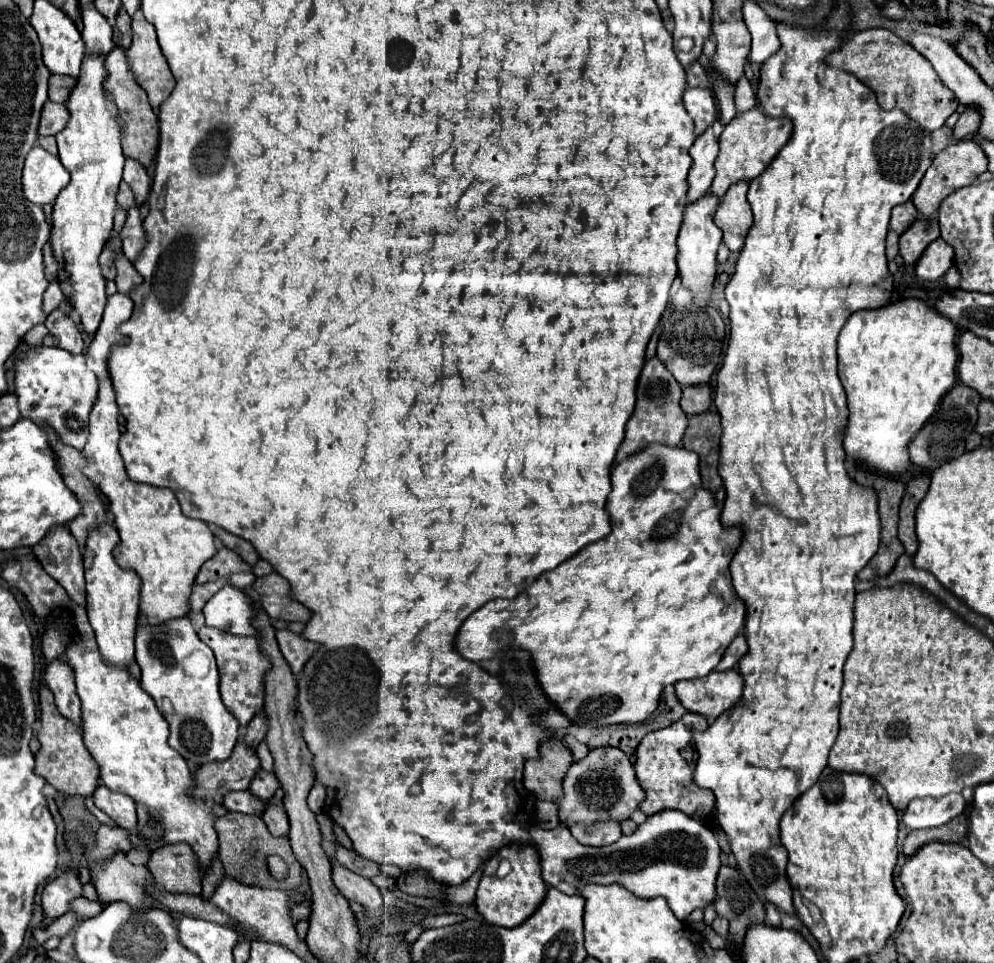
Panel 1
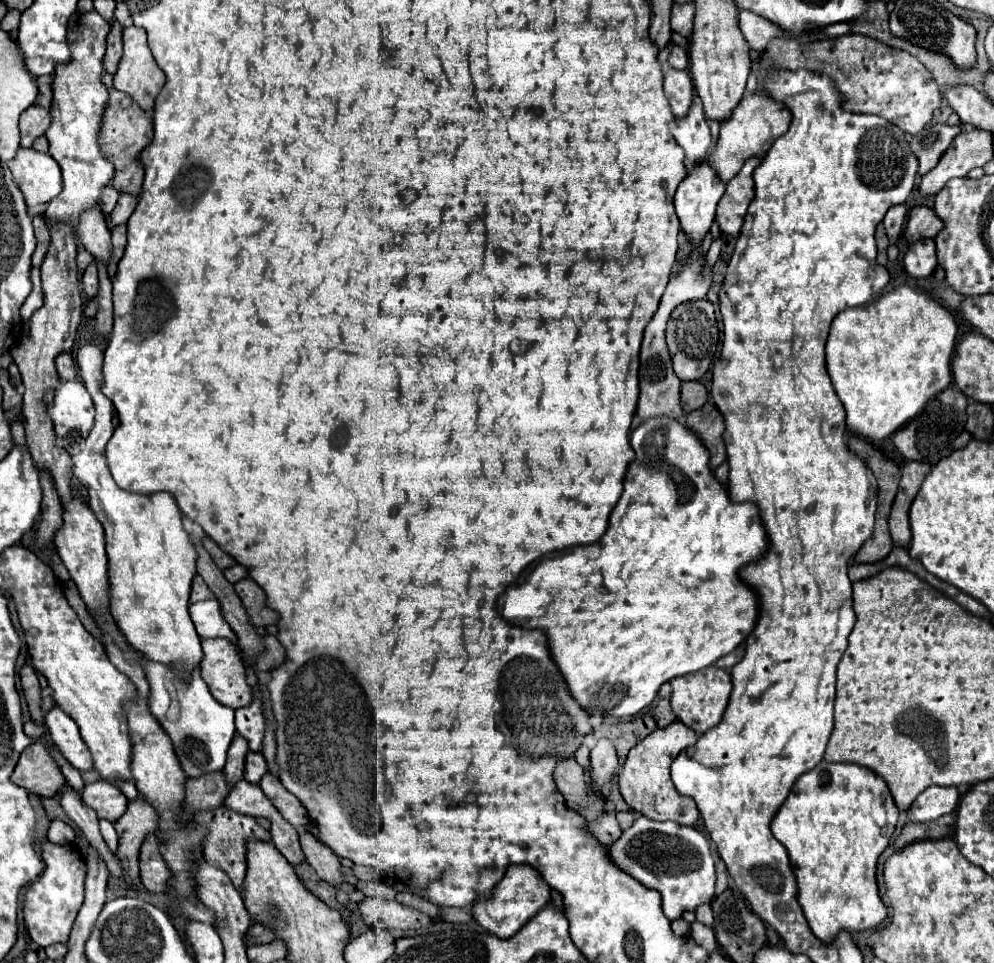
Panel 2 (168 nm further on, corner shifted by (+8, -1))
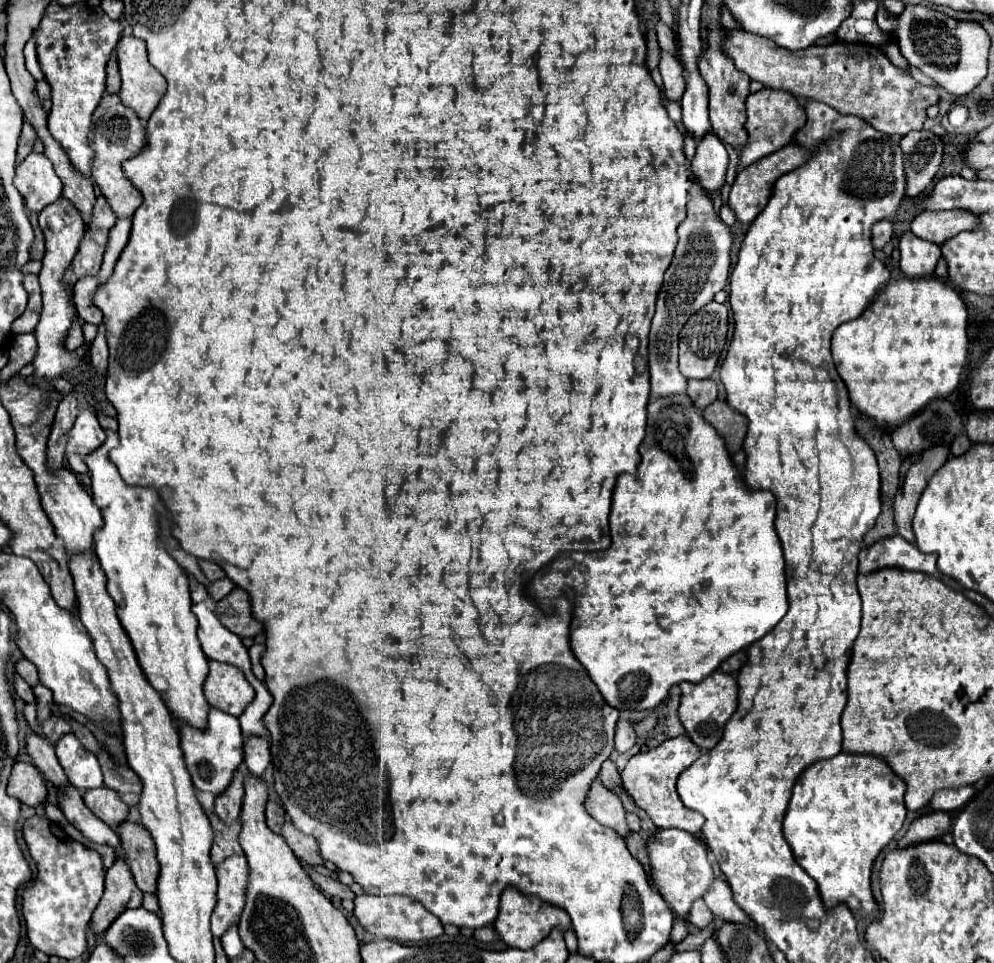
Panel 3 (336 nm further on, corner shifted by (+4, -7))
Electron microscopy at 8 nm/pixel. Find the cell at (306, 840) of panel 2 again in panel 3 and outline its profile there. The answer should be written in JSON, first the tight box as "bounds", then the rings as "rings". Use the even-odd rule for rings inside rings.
{"bounds":[282,820,322,864],"rings":[[[290,820],[284,822],[284,826],[282,826],[282,836],[286,838],[288,846],[294,850],[294,854],[296,854],[302,862],[306,862],[306,864],[322,864],[322,858],[320,858],[320,854],[318,854],[318,844],[316,844],[316,840],[314,840],[312,836],[306,836],[306,834],[302,834],[300,830],[296,830]]]}

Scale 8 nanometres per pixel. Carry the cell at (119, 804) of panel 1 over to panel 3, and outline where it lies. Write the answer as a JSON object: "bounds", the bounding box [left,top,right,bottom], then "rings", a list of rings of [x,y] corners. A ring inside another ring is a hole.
{"bounds":[84,786,128,828],"rings":[[[108,786],[86,790],[84,804],[110,828],[116,828],[118,824],[122,824],[128,814],[128,806],[120,800],[118,792],[114,792]]]}

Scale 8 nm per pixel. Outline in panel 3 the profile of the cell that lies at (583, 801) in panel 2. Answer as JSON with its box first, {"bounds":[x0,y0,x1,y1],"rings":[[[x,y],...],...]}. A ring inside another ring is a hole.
{"bounds":[586,780,630,836],"rings":[[[594,780],[586,800],[586,808],[600,824],[610,826],[622,836],[630,834],[630,828],[626,824],[626,810],[620,798],[614,792],[610,792],[600,780]]]}

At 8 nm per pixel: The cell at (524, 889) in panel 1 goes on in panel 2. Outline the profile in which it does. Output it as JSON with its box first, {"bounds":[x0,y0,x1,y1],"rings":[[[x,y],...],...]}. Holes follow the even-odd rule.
{"bounds":[472,864,550,938],"rings":[[[510,864],[506,868],[504,878],[492,888],[492,892],[478,896],[478,900],[472,904],[472,916],[482,928],[496,934],[498,938],[510,938],[548,900],[550,900],[550,886],[542,880],[542,876],[536,872],[536,868],[532,868],[530,864]]]}

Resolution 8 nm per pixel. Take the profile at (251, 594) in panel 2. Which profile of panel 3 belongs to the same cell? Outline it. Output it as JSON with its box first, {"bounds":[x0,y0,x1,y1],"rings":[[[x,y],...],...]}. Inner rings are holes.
{"bounds":[214,588,262,638],"rings":[[[234,588],[228,596],[218,600],[214,614],[228,630],[242,638],[254,638],[262,632],[262,624],[250,614],[250,600],[242,588]]]}

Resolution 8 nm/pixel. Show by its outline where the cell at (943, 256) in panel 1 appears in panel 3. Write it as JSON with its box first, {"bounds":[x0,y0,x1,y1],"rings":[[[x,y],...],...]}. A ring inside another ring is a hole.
{"bounds":[898,232,940,278],"rings":[[[904,232],[898,238],[900,270],[908,278],[928,278],[934,274],[936,262],[940,260],[940,246],[926,242],[912,232]]]}

